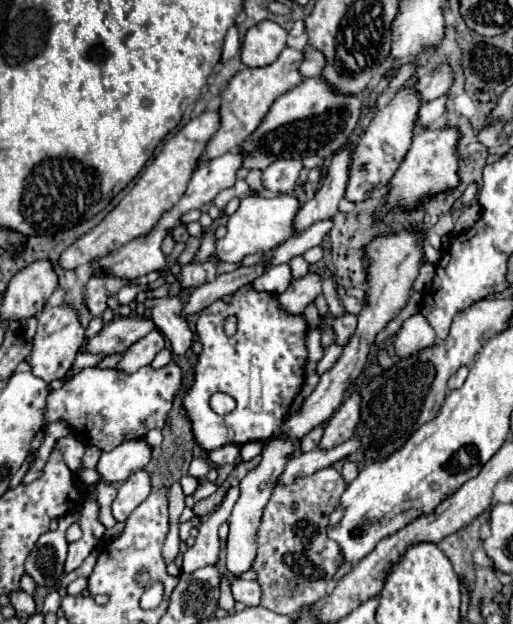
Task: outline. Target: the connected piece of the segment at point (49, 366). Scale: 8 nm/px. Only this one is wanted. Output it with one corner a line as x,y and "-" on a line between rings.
60,304
60,306
50,306
44,312
40,312
38,330
34,336
34,348
28,358
32,374
42,378
44,382
62,378
66,374
66,370
72,366
82,340
84,340
84,328
78,322
78,314
72,308

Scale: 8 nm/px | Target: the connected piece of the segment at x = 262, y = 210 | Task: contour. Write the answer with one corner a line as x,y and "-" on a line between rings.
278,194
274,198
260,198
260,196
248,196
242,198
240,208
228,218
228,232
224,238
216,244
216,256
222,262
242,262
244,256
256,254
256,252
270,252
272,248
284,244
292,232
294,232
294,218
300,208
300,202
292,194

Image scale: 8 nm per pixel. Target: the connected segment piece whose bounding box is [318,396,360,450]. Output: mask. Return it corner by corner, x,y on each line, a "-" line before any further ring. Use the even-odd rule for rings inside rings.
350,396
344,404
334,412
330,422
324,426
324,434
320,440
320,448
328,450
346,440
350,440
356,432
356,424
360,420
360,396

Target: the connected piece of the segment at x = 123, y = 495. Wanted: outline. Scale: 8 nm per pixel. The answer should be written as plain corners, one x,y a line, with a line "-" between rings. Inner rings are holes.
146,470
134,472
126,482
120,484
116,500
112,504
112,514
116,520
126,520
134,508
138,508
150,494
150,478

